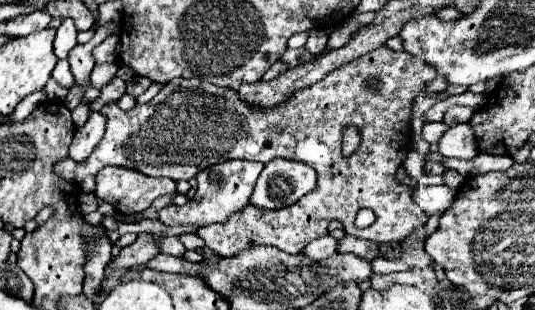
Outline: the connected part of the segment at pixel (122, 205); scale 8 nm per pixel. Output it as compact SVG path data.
M105 166L95 182L93 194L125 216L147 210L159 196L175 194L175 182L169 178L149 178L137 170L117 166Z

